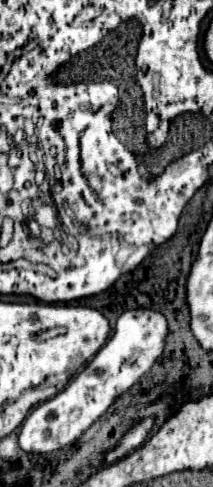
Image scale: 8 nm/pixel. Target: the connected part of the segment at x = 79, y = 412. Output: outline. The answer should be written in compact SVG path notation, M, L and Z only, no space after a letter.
M126 311L118 317L112 337L96 353L90 365L72 379L62 393L54 399L48 399L44 405L38 405L22 425L20 447L28 453L50 453L60 447L66 447L78 439L112 403L118 395L130 389L164 353L166 337L170 333L168 319L160 311Z

